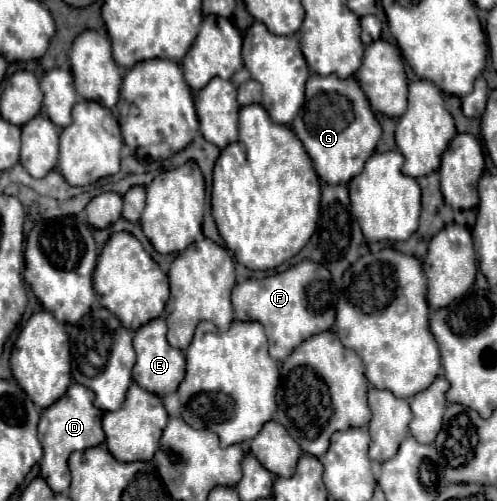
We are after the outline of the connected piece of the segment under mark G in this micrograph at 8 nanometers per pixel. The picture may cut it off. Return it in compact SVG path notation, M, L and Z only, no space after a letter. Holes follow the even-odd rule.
M309 77L305 87L305 105L297 113L291 127L295 135L303 141L303 147L307 149L309 157L313 159L319 179L329 185L351 181L351 177L355 177L355 173L363 169L367 157L371 157L381 137L381 125L377 123L365 93L359 89L359 83L353 77ZM361 143L363 153L359 149Z

